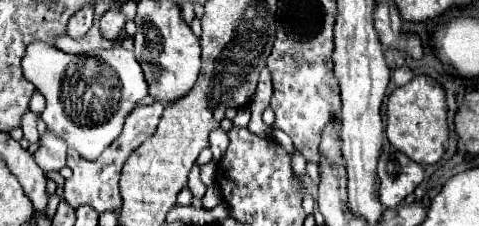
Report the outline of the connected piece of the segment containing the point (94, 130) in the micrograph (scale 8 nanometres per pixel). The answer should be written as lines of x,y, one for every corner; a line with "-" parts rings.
34,41
22,57
22,73
46,99
42,121
48,131
62,137
86,159
96,159
120,135
126,115
148,95
148,85
140,63
134,59
134,51
122,47
68,55
50,43

